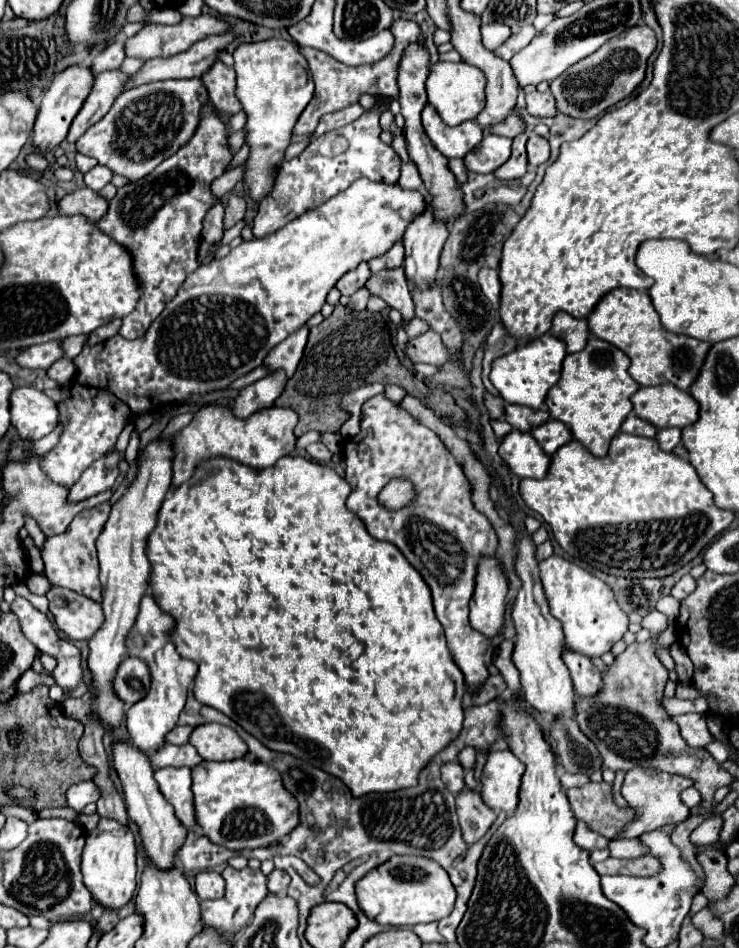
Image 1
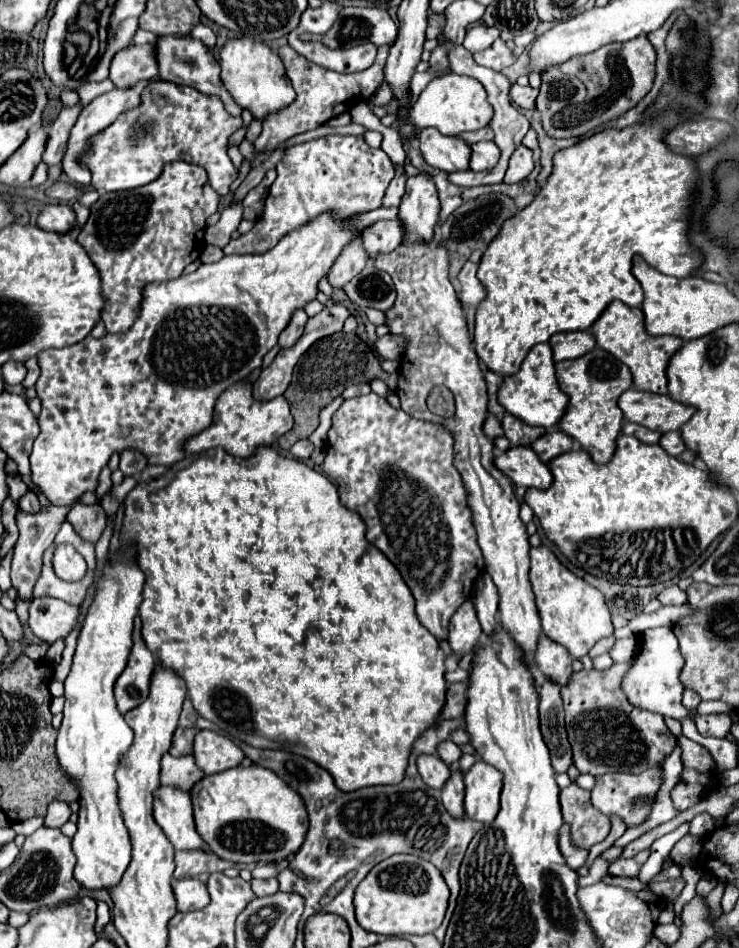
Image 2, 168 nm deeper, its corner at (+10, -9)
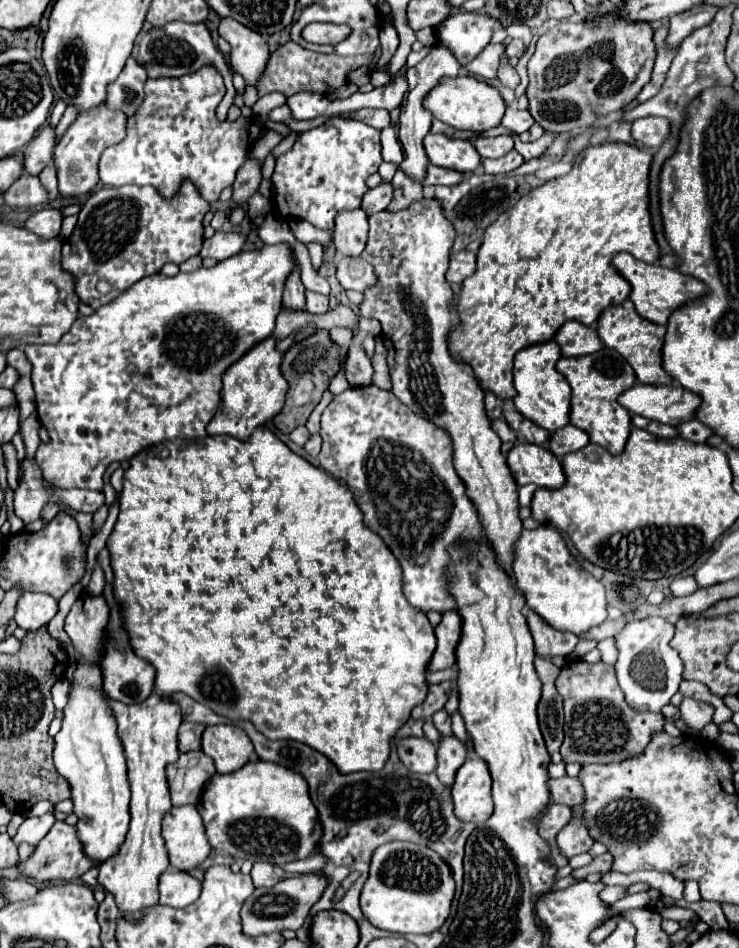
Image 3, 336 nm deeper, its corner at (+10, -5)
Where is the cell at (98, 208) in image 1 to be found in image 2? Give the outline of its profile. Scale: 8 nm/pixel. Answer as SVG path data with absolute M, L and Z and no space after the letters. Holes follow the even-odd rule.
M47 205L37 215L37 227L53 233L69 233L75 225L75 211L69 205Z

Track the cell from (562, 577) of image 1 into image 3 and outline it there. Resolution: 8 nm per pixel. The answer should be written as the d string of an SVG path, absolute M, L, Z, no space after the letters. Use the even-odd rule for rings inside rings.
M537 527L533 531L523 529L515 547L515 585L525 595L529 609L543 617L553 629L581 637L607 619L605 587L569 555L559 531L551 527Z

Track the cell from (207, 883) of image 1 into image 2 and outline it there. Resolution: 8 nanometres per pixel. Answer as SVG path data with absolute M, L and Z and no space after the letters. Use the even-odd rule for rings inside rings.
M177 879L171 883L171 887L177 899L177 909L181 913L203 909L209 903L209 893L205 885L197 879Z

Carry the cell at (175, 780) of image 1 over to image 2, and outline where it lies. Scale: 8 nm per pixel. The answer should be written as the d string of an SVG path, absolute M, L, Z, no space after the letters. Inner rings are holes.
M173 787L159 789L157 801L153 805L153 815L175 851L197 851L205 847L195 829L189 793L181 793Z

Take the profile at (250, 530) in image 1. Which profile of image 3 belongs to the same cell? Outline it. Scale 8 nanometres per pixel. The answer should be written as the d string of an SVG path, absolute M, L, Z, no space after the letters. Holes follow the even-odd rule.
M257 427L247 441L217 435L183 446L165 441L137 453L131 459L131 467L125 471L119 503L119 519L107 539L111 567L115 569L113 587L117 601L125 607L125 629L133 651L145 657L157 671L155 689L165 695L183 691L217 715L231 721L251 721L255 729L269 739L301 741L325 753L341 773L381 771L391 755L395 733L411 719L411 711L421 705L429 693L427 665L437 649L437 639L425 613L405 601L401 593L399 561L395 561L381 537L365 527L363 513L355 505L347 485L295 455L267 427Z

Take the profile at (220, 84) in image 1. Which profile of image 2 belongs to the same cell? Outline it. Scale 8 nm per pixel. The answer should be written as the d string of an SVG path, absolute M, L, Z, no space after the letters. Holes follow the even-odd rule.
M191 35L159 37L155 41L155 59L157 59L157 67L159 67L159 77L161 79L173 81L177 85L189 85L189 87L201 89L201 93L217 93L225 101L225 109L231 115L235 115L235 117L241 115L241 107L235 103L235 99L225 89L225 85L223 85L223 81L219 77L221 67L217 63L217 59L213 57L213 53L209 51L209 47L203 41L193 39Z

